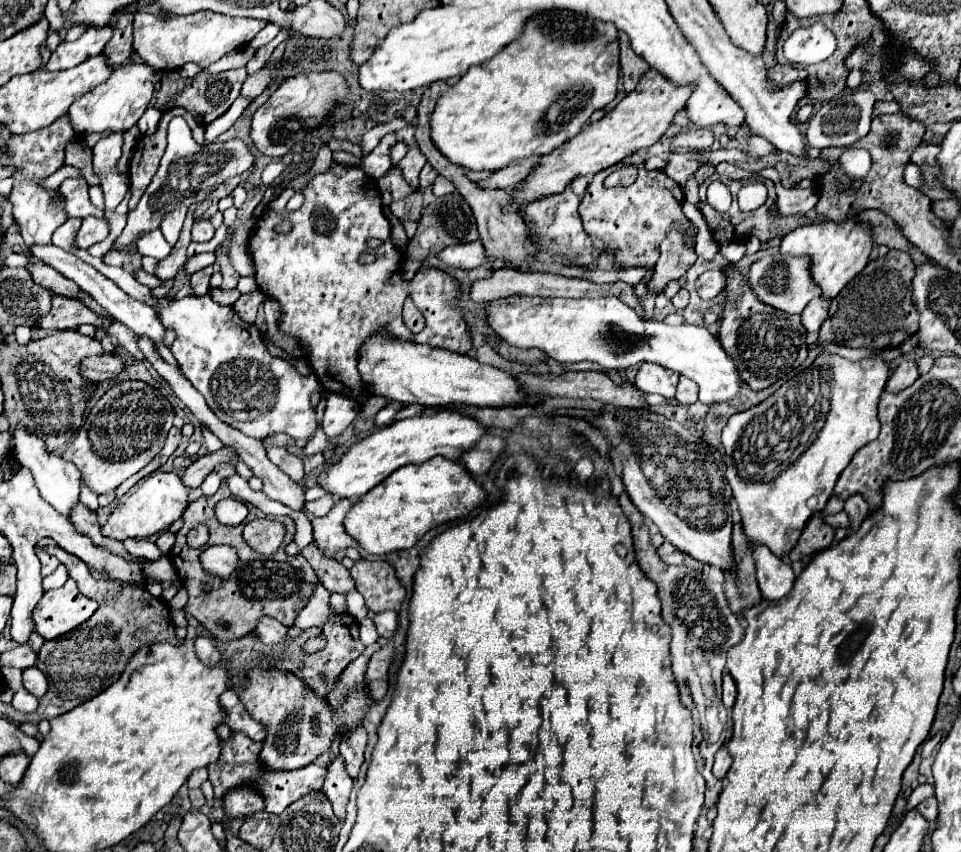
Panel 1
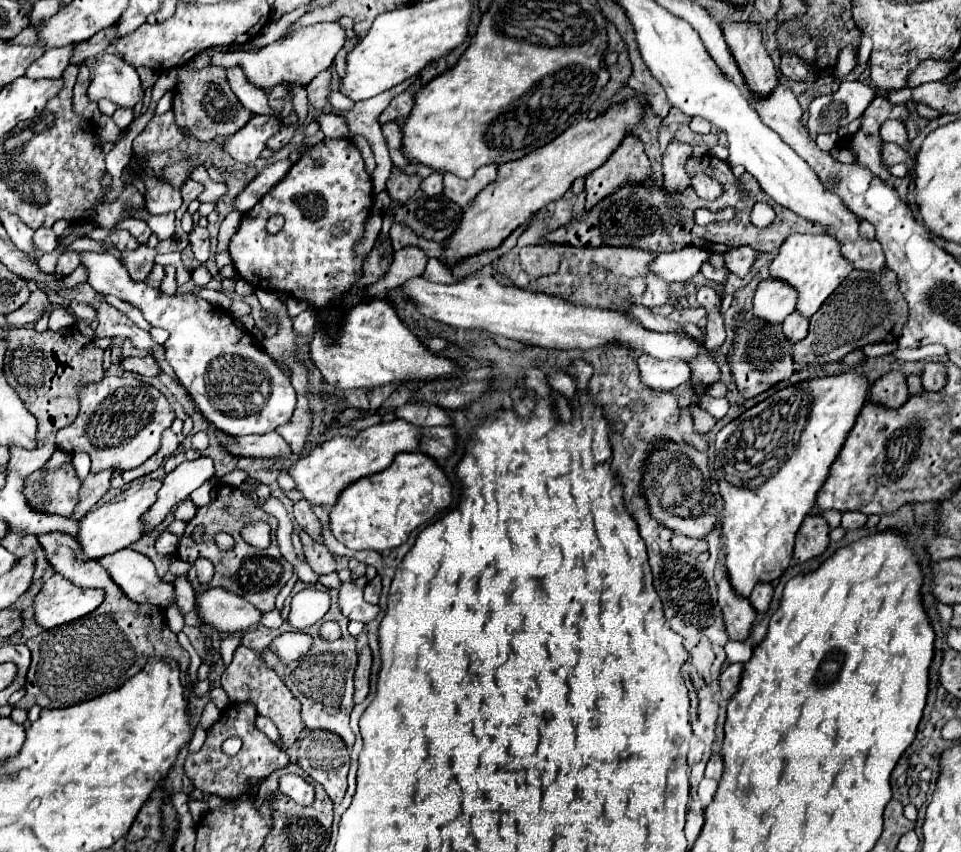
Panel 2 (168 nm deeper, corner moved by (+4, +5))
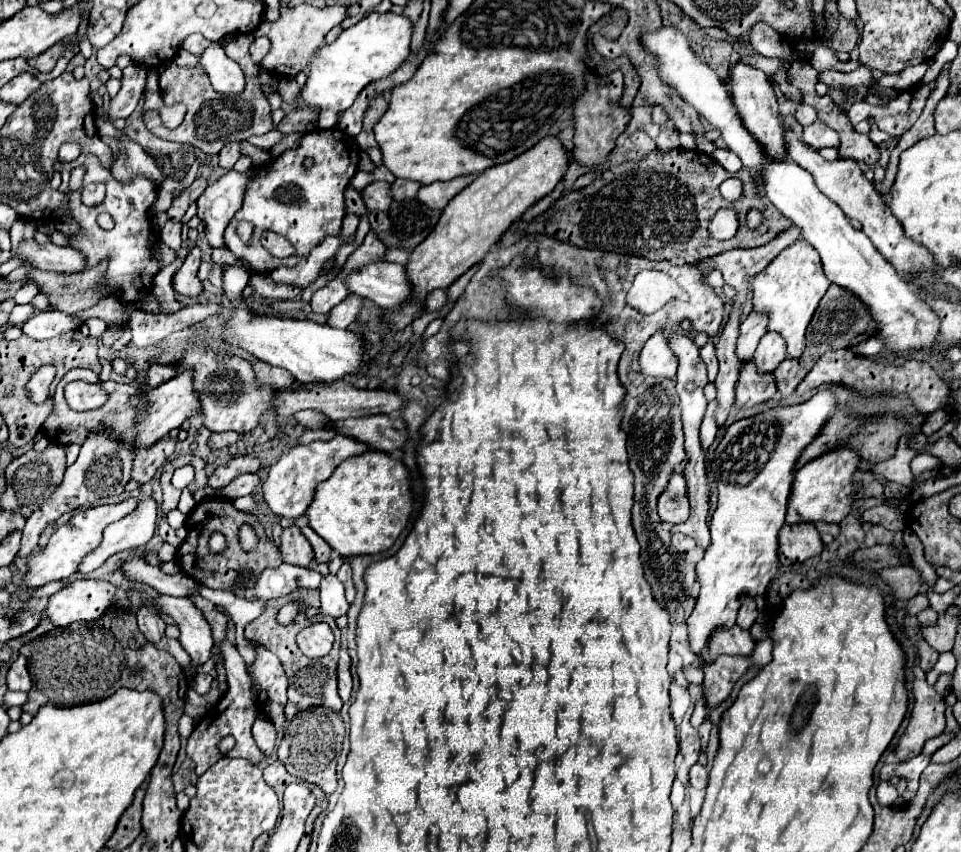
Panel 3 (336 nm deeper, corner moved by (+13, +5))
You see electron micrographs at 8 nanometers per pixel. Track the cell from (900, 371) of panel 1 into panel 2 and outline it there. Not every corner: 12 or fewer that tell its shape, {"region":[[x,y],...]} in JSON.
{"region":[[890,372],[870,386],[866,404],[900,408],[908,400],[908,384]]}

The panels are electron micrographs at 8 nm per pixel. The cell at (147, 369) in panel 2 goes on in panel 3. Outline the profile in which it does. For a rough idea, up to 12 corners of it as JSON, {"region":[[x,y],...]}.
{"region":[[151,364],[145,384],[155,388],[175,376],[169,364]]}

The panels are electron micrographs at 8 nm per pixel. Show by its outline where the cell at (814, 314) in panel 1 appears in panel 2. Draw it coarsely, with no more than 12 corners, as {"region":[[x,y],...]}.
{"region":[[792,312],[782,322],[786,340],[796,344],[808,334],[808,320]]}

